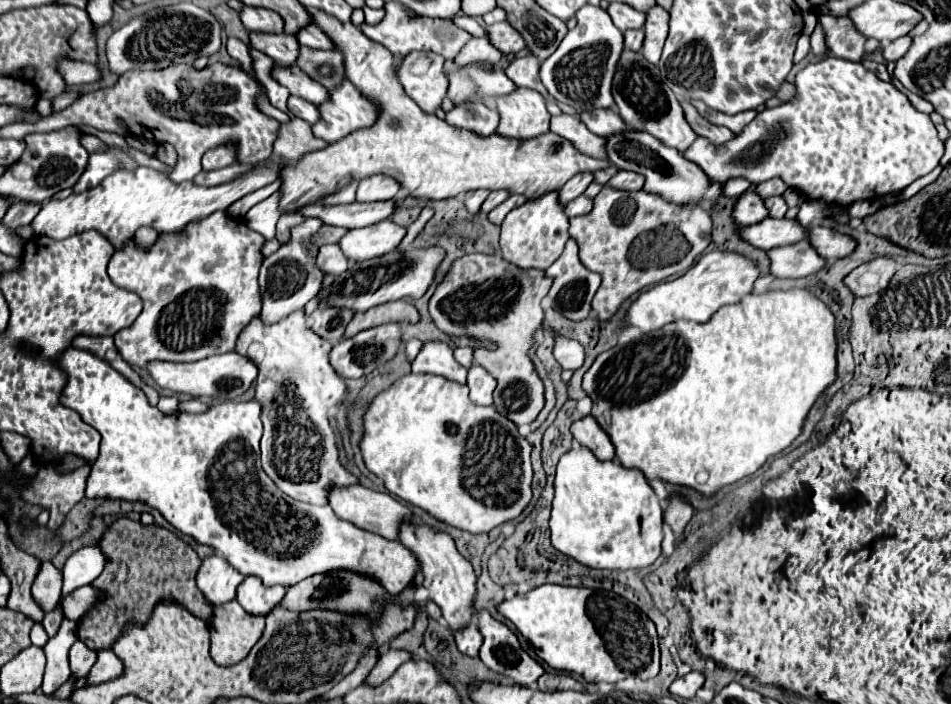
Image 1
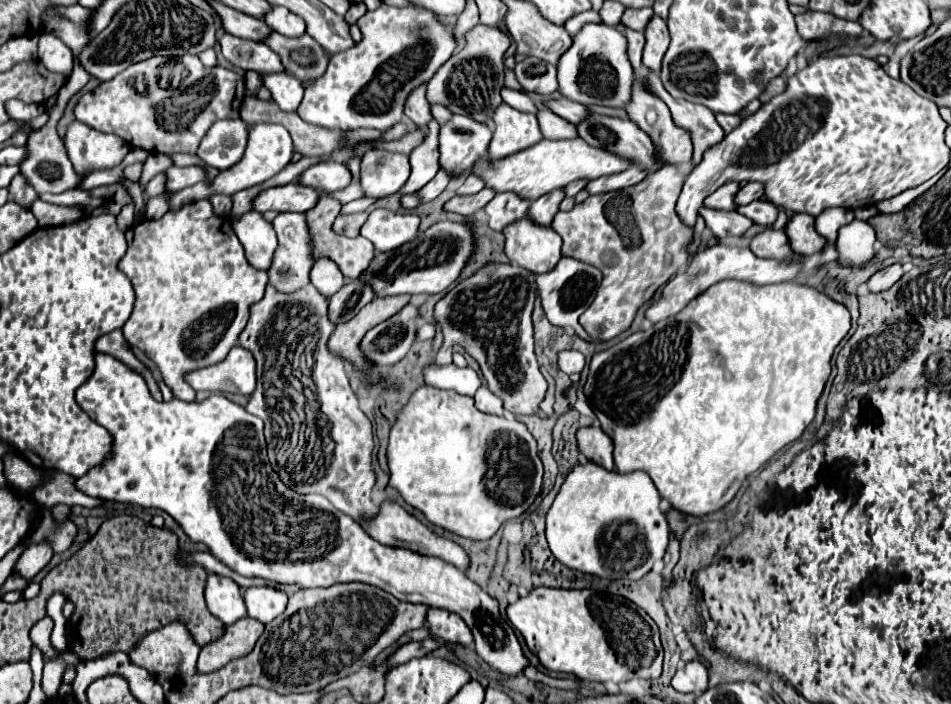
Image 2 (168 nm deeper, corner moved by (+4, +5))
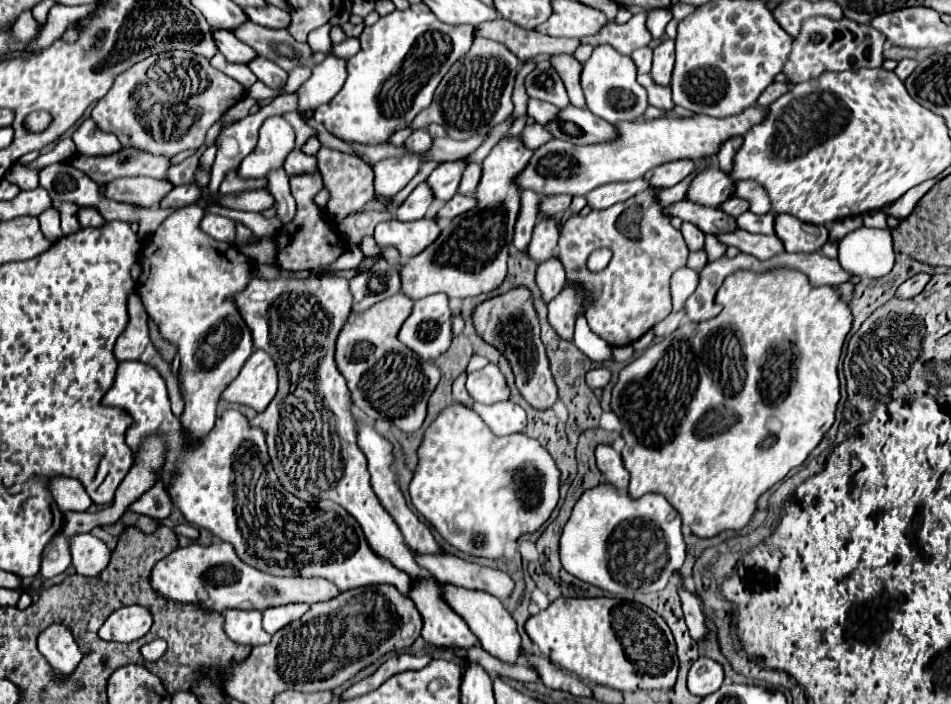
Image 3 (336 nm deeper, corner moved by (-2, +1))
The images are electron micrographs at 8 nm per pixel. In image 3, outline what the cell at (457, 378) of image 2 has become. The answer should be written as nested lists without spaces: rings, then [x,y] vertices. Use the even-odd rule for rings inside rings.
[[[488,364],[486,368],[472,372],[466,380],[466,388],[474,402],[480,404],[496,404],[510,398],[506,376],[500,372],[496,364]]]

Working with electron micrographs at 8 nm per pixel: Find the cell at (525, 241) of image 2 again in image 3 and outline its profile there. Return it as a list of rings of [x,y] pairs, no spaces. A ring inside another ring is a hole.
[[[550,258],[550,262],[542,262],[542,266],[538,266],[538,270],[536,270],[536,284],[542,292],[544,304],[554,300],[566,284],[566,274],[562,270],[562,262],[558,258]]]

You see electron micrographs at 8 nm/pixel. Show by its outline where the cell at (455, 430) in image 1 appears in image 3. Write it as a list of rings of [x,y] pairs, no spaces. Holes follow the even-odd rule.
[[[456,402],[426,430],[418,456],[420,462],[410,482],[412,504],[448,544],[468,556],[502,558],[504,546],[516,542],[524,534],[536,532],[550,518],[560,500],[560,470],[538,440],[526,434],[496,436],[472,408]]]

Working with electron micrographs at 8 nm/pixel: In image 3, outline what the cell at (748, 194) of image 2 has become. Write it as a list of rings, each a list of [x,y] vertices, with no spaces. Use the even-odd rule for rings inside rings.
[[[730,196],[726,202],[720,204],[720,210],[726,212],[728,216],[736,218],[736,216],[740,216],[740,214],[744,214],[748,210],[748,202],[742,200],[742,198],[738,198],[738,196]]]

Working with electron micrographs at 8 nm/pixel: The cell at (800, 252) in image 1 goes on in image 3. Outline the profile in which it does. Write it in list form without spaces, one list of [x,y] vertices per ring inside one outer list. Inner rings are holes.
[[[734,230],[734,232],[726,232],[726,234],[718,234],[716,238],[722,244],[734,246],[740,252],[750,254],[758,260],[768,260],[768,258],[784,252],[784,246],[778,236],[762,236],[762,234],[750,234],[744,230]]]

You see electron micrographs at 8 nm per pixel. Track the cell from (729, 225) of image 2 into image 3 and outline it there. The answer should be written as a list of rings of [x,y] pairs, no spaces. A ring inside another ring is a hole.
[[[680,200],[676,204],[662,208],[662,212],[668,218],[678,216],[682,222],[692,222],[704,234],[722,234],[722,232],[736,230],[734,218],[730,218],[728,214],[722,214],[722,210],[718,210],[718,208],[708,208],[708,206],[702,206],[696,202]]]

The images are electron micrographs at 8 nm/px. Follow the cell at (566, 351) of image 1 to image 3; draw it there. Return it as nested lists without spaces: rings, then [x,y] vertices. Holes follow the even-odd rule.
[[[596,368],[586,374],[586,382],[590,388],[604,388],[612,380],[612,372],[608,368]]]

